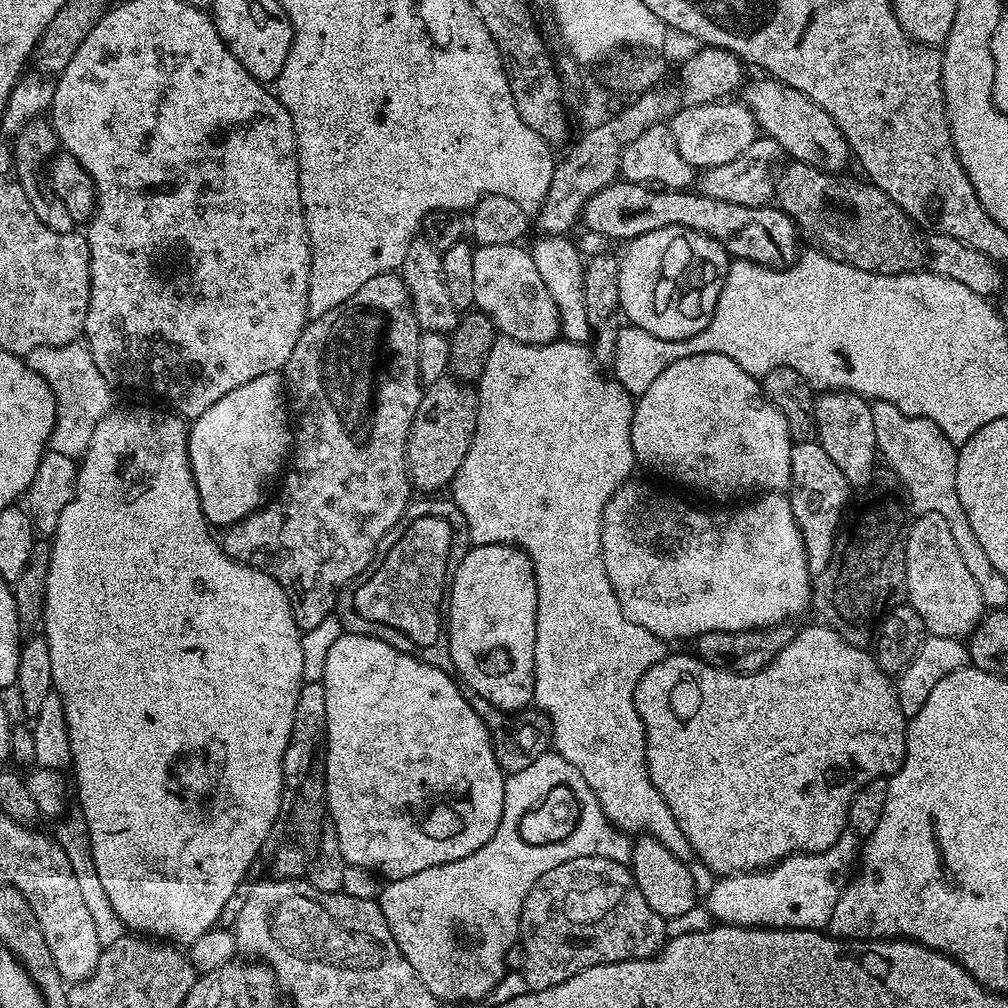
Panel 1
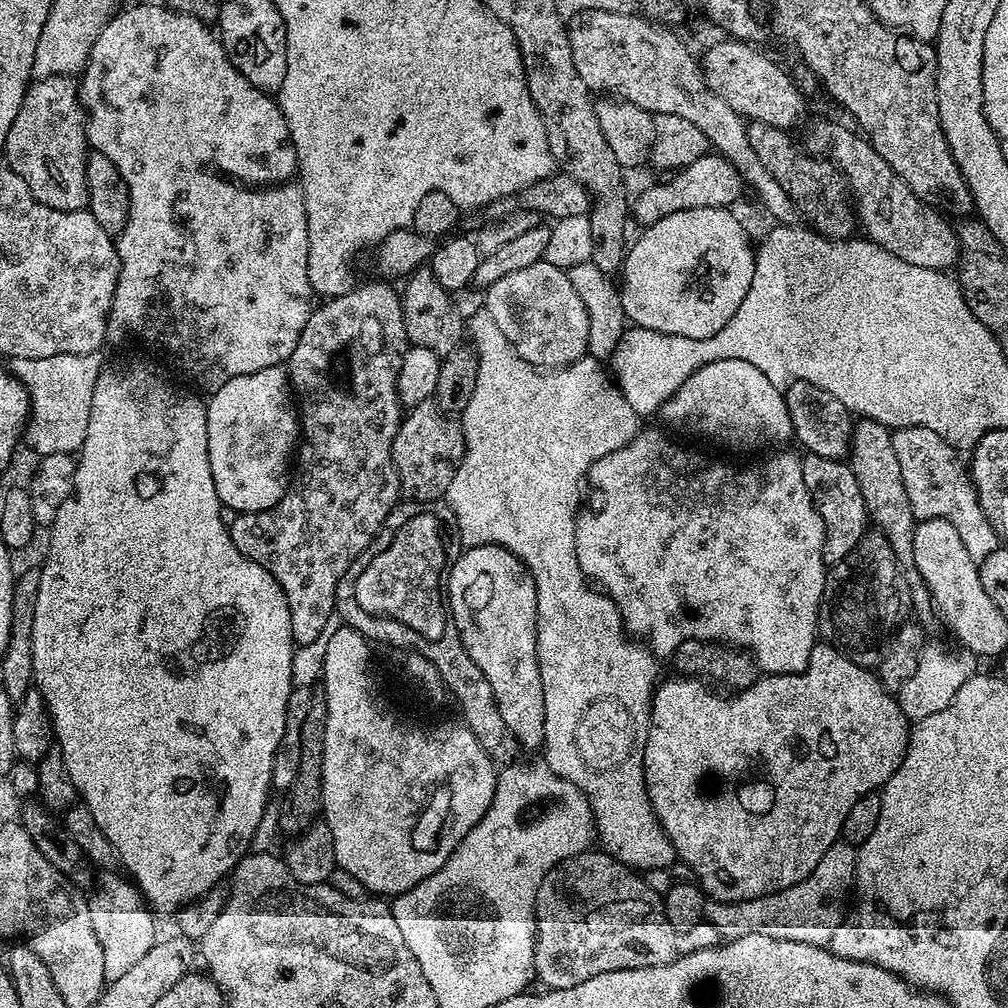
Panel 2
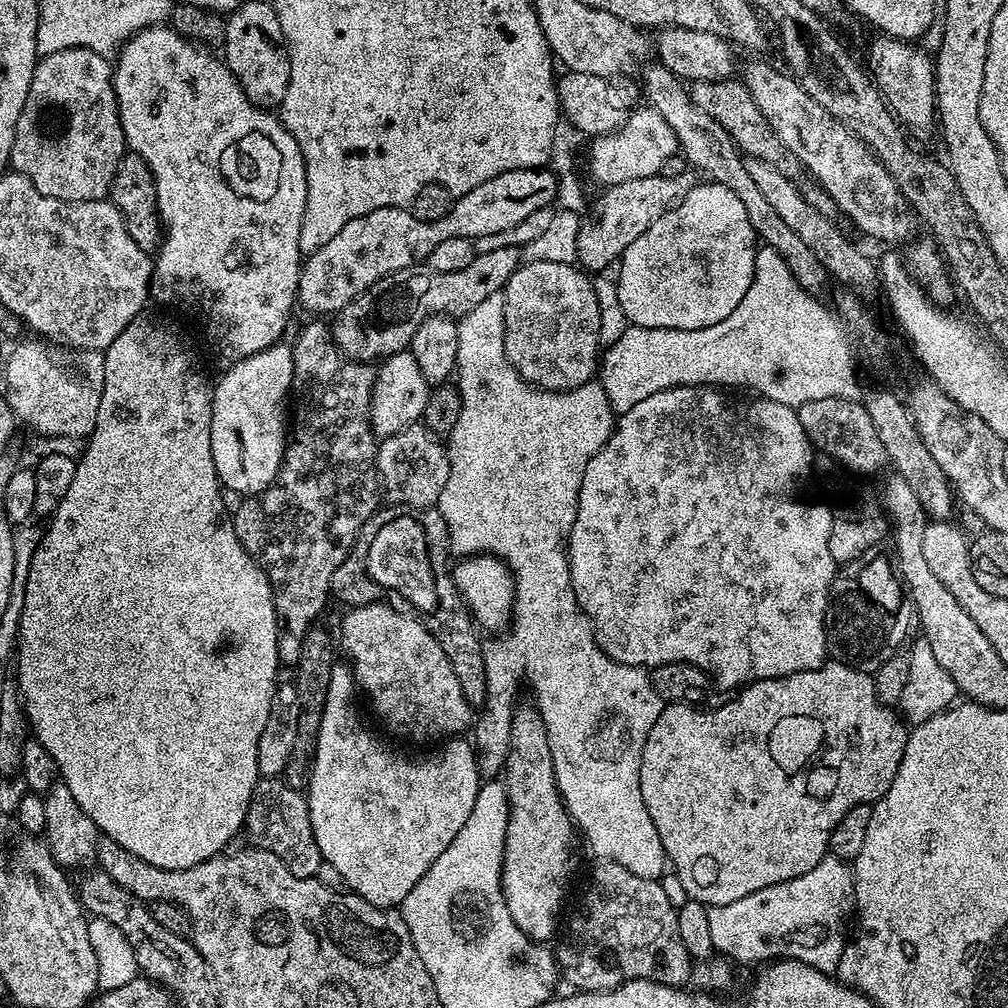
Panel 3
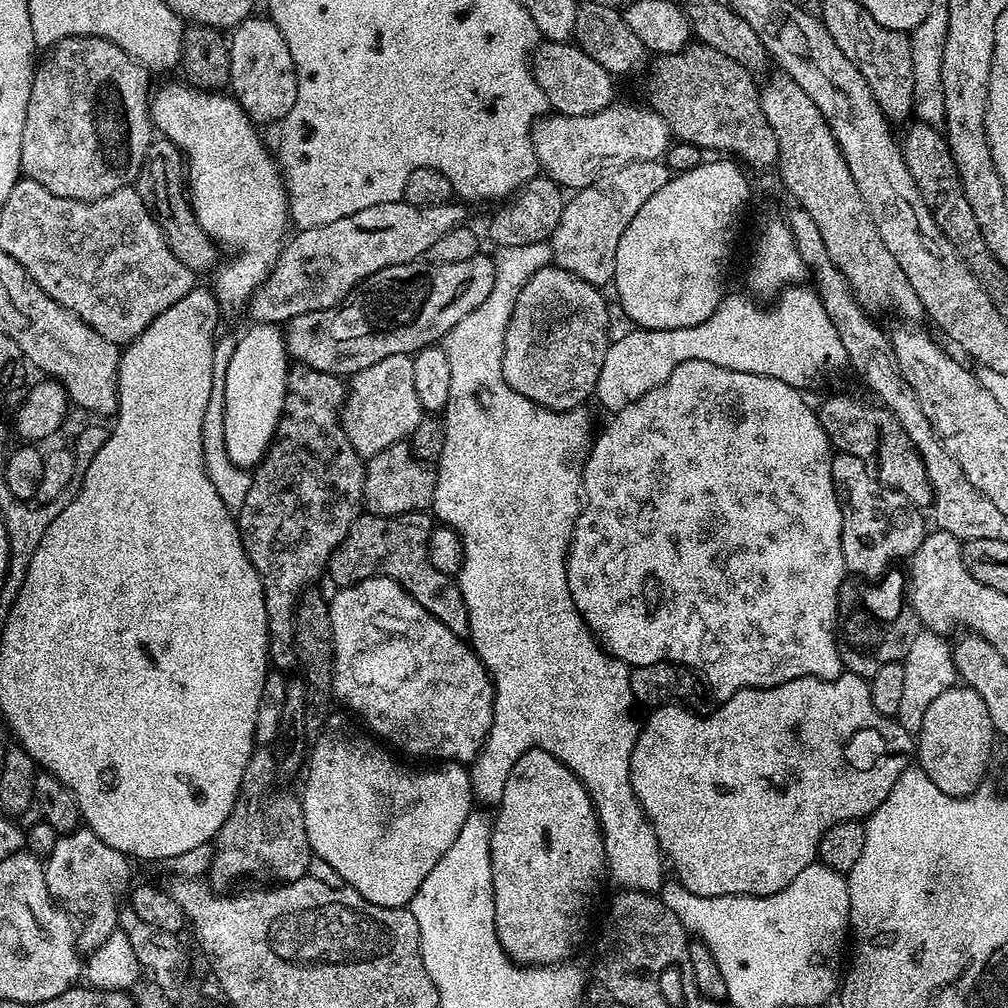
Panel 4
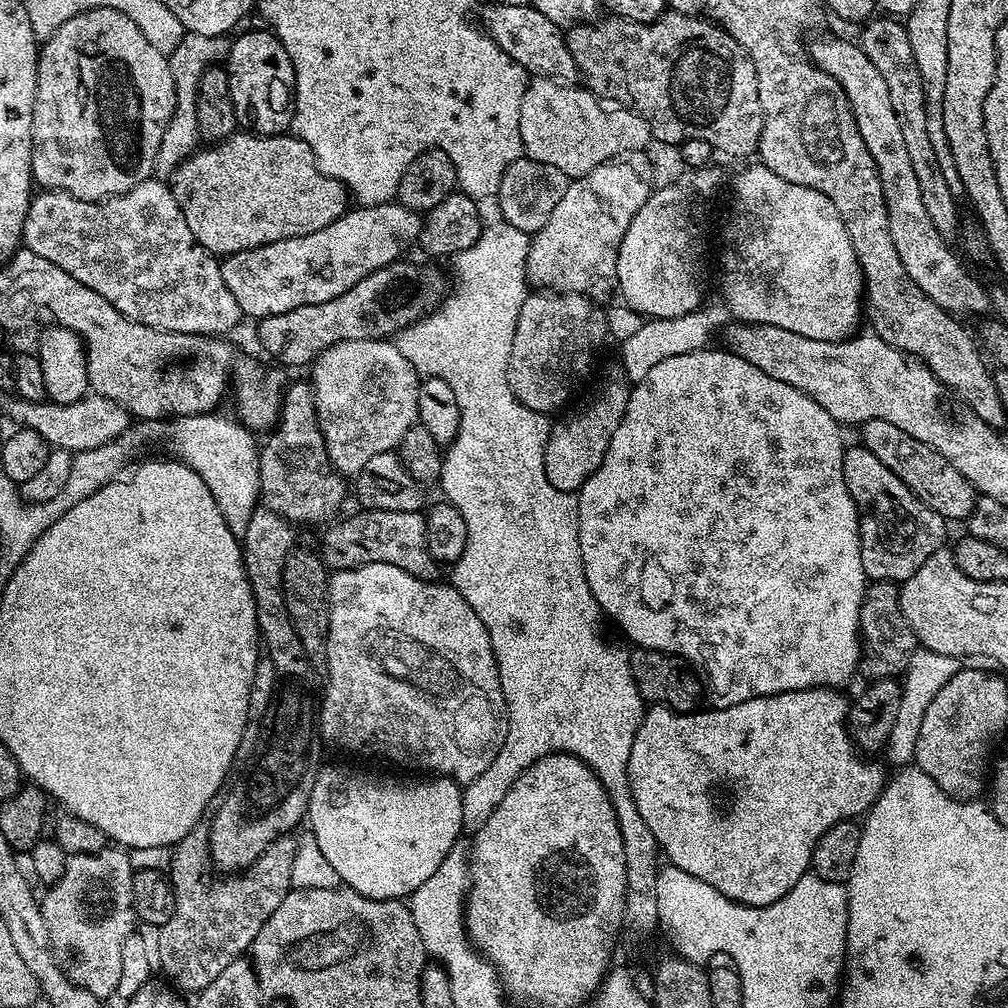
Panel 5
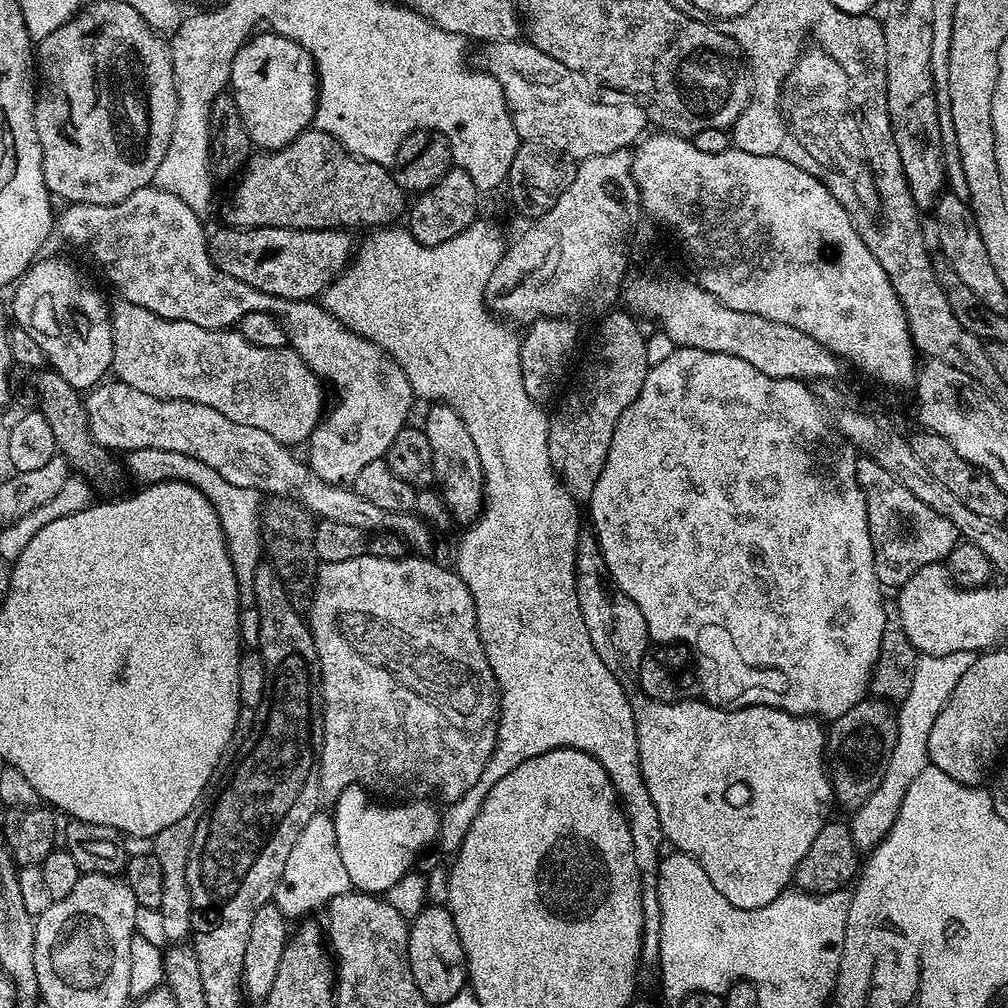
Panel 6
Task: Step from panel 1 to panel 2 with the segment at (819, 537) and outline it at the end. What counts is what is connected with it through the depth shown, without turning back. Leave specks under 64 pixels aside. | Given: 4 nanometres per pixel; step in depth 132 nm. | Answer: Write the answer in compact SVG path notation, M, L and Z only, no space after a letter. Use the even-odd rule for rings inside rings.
M811 454L802 459L802 482L812 491L816 501L816 509L822 518L824 527L824 562L831 566L837 564L869 531L870 517L866 510L866 502L862 502L862 490L858 486L858 478L854 478L851 467L844 460L831 460Z

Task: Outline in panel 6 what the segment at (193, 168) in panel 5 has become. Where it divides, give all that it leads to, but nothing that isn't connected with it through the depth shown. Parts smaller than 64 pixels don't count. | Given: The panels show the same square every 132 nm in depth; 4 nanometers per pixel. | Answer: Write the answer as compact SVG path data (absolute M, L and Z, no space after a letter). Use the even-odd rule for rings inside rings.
M309 130L298 134L294 142L275 150L260 150L249 159L239 173L236 185L224 204L225 225L233 228L297 228L298 230L322 230L342 228L379 230L392 226L405 215L406 194L398 186L396 177L385 165L363 161L352 156L330 134Z

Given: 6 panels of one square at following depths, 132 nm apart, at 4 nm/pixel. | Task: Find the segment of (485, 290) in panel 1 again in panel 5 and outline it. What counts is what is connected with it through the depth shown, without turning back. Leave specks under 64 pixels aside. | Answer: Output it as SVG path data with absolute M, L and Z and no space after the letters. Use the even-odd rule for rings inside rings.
M533 291L523 303L518 326L515 327L508 365L508 384L513 394L524 406L535 412L553 414L558 409L561 411L571 401L572 392L589 376L598 350L607 338L607 311L599 303L573 292Z

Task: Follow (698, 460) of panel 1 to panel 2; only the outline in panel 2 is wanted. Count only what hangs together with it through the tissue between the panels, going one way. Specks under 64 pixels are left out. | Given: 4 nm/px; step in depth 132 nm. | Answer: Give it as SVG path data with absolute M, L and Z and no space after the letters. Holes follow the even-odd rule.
M726 358L725 360L715 360L706 366L702 366L698 370L694 370L694 374L690 374L690 378L686 378L686 382L682 382L682 386L678 386L678 390L667 402L664 403L662 416L665 416L672 424L688 424L692 423L700 432L705 432L712 440L717 440L720 444L729 444L732 448L764 448L767 444L776 444L772 446L784 446L787 440L793 439L792 423L790 422L790 414L786 410L786 402L784 401L784 393L781 389L774 386L774 382L770 382L770 378L766 378L766 374L762 374L762 370L758 370L758 366L750 366L750 362L742 362L742 358Z

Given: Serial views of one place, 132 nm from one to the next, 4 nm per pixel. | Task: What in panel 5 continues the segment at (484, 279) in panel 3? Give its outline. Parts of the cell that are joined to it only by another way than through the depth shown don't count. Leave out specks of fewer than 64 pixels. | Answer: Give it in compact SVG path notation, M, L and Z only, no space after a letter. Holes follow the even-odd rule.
M397 262L371 272L358 286L350 286L346 294L338 294L338 298L330 298L330 302L318 302L314 306L298 306L298 310L286 310L286 314L270 314L259 317L256 336L260 344L280 364L289 364L296 368L299 364L311 365L317 356L330 346L347 340L383 340L395 337L408 324L421 320L428 315L446 295L444 276L436 268L428 264L404 264Z

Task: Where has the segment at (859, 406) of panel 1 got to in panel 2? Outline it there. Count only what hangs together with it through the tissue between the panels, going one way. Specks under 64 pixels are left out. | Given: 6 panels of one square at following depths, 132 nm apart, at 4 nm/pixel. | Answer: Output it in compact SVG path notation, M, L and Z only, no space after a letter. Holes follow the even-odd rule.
M863 418L855 421L850 441L850 467L854 478L858 478L858 486L862 490L862 502L866 502L871 523L890 542L890 548L896 555L896 563L899 564L904 574L906 585L906 600L916 611L915 619L919 623L928 626L933 619L937 619L938 613L932 603L932 595L926 586L926 582L918 574L914 566L914 530L917 526L917 518L910 510L910 498L906 498L906 486L902 486L902 466L898 466L898 454L894 454L894 442L892 441L893 429L876 420Z

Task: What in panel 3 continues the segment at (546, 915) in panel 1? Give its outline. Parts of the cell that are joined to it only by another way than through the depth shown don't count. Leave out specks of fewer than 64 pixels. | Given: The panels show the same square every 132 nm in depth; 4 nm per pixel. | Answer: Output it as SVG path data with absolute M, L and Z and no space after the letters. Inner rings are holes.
M602 860L593 865L580 909L573 914L560 949L557 947L554 952L563 983L565 980L581 992L608 992L631 980L649 980L671 988L684 988L691 978L694 961L686 954L686 946L682 946L682 938L678 935L677 905L672 904L663 883L638 878L638 874L630 874L630 870L618 866L618 862Z

